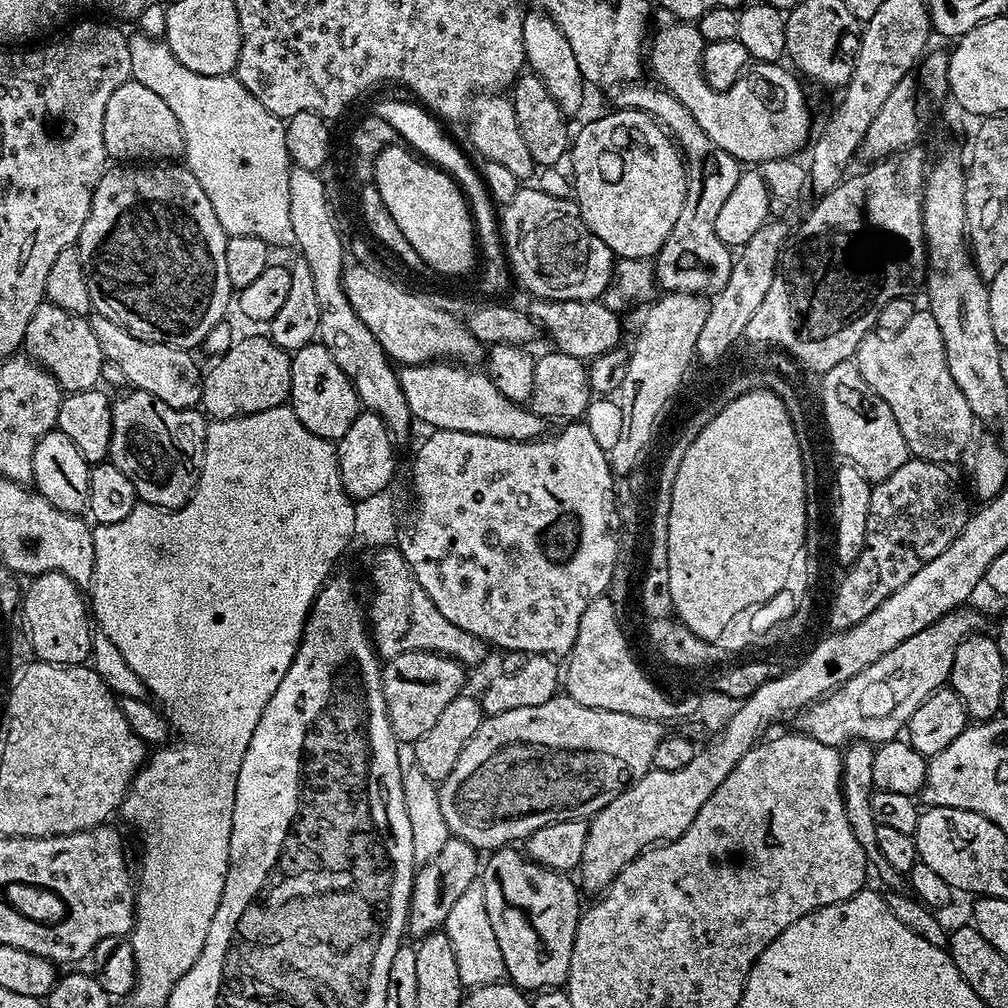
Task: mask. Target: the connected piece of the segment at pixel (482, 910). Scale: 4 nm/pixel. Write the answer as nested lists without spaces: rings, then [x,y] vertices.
[[[478,882],[470,885],[466,894],[462,894],[458,902],[454,902],[442,931],[448,935],[450,944],[454,946],[454,958],[458,961],[458,978],[462,978],[465,989],[498,984],[507,977],[502,949],[498,946],[498,938],[494,938],[494,926],[490,926],[490,917],[486,915],[486,894]]]

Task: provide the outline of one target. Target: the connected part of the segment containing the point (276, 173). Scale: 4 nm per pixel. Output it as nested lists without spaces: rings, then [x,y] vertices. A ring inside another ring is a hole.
[[[135,35],[128,36],[132,79],[142,86],[146,86],[146,90],[154,90],[154,94],[158,94],[158,98],[162,98],[162,102],[166,102],[166,106],[170,106],[170,110],[174,110],[174,118],[178,118],[180,129],[184,135],[183,159],[186,161],[187,168],[194,174],[194,178],[198,178],[198,186],[202,186],[202,190],[206,190],[206,198],[210,198],[210,206],[214,206],[214,214],[218,214],[218,222],[222,226],[222,230],[229,236],[262,238],[262,242],[266,242],[273,249],[288,247],[291,249],[295,245],[296,239],[294,238],[294,226],[290,226],[290,161],[286,150],[285,121],[279,116],[270,114],[270,110],[266,110],[266,106],[262,106],[262,102],[258,102],[258,98],[254,98],[254,94],[250,94],[250,90],[246,90],[246,86],[242,86],[242,82],[238,82],[235,75],[194,74],[194,70],[186,70],[186,66],[182,66],[182,62],[178,62],[178,58],[174,58],[167,43],[157,42],[151,36]]]

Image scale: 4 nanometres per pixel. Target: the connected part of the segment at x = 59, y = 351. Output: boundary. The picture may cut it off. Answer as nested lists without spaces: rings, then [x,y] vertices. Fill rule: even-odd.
[[[47,302],[42,303],[38,310],[34,310],[34,318],[30,318],[26,326],[22,348],[37,364],[48,369],[65,393],[90,390],[101,383],[105,358],[102,346],[98,346],[98,338],[94,338],[91,319],[75,316]]]

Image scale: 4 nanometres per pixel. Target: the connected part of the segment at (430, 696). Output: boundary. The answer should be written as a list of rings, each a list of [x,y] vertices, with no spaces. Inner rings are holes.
[[[407,652],[391,657],[383,665],[384,697],[390,726],[401,745],[411,746],[416,743],[426,730],[438,722],[442,710],[454,702],[454,698],[465,691],[465,665],[451,660],[449,656],[439,656],[436,652]]]

